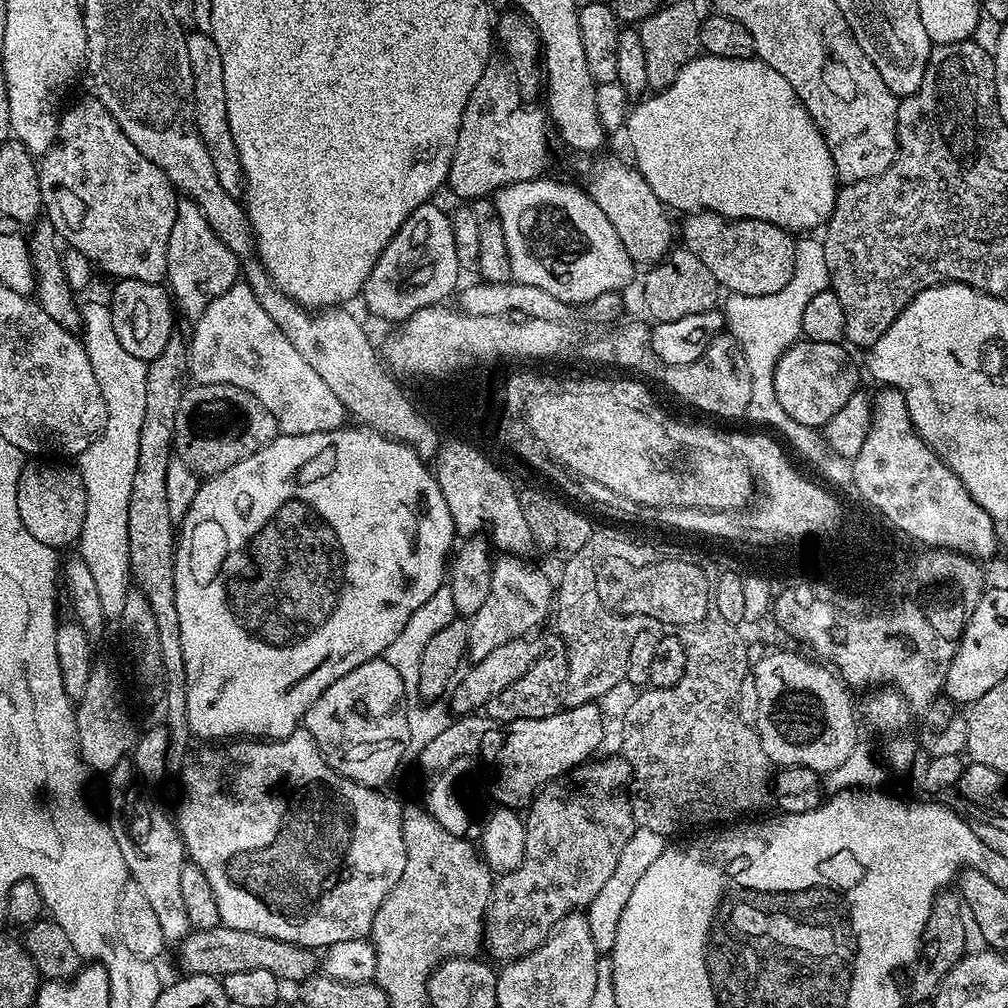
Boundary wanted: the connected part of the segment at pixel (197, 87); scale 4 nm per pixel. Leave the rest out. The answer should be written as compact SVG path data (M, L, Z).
M192 30L187 33L187 38L190 70L194 78L196 125L214 162L214 171L218 174L218 186L222 186L226 194L239 197L245 186L244 171L238 158L238 150L234 146L234 138L230 134L230 122L226 114L226 82L222 78L222 54L218 54L218 46L214 46L209 33Z

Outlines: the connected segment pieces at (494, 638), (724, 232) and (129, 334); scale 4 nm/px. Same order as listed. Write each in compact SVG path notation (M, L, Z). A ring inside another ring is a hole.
M501 555L492 566L486 602L470 618L467 655L478 661L492 650L498 650L498 646L506 646L506 642L527 637L547 616L549 619L553 608L554 584L548 581L547 574L535 572L519 555Z
M705 211L685 215L683 220L684 225L678 228L679 235L684 235L683 247L706 265L725 293L769 296L790 282L797 241L788 229L765 220L730 220Z
M134 278L116 280L113 285L110 307L118 342L122 342L122 347L134 354L134 358L145 362L158 358L158 354L166 350L166 342L170 342L174 335L174 301L169 289L163 283L138 282Z

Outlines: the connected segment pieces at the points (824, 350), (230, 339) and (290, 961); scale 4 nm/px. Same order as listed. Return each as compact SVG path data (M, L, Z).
M801 338L784 351L782 358L778 358L778 366L774 370L774 394L778 394L779 405L786 414L790 414L790 418L794 418L794 422L813 430L823 429L830 418L846 406L849 398L857 395L856 368L847 350L843 343Z
M237 282L230 286L230 290L226 290L226 294L214 298L214 302L210 302L210 306L206 306L204 313L194 322L193 328L196 329L190 335L188 370L195 383L229 384L254 394L254 398L258 398L258 402L262 402L262 406L274 414L277 429L286 436L314 434L345 427L346 413L342 402L334 398L330 386L322 382L319 374L310 367L310 362L306 362L306 358L294 350L290 338L278 330L274 318L262 310L262 302L254 298L254 290L250 290L247 282Z
M223 926L192 930L185 940L180 941L178 951L183 971L193 976L222 978L238 970L270 970L270 974L274 974L281 982L303 982L318 972L318 956L313 949L303 948L294 942L266 938L266 934L250 934L250 930L234 930Z

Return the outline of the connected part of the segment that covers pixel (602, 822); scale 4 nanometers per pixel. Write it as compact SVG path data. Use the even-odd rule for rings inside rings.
M623 755L608 756L605 760L589 759L565 772L558 780L551 780L537 791L527 805L525 826L525 853L521 864L512 872L505 872L493 883L488 909L484 915L484 943L493 961L509 962L529 955L542 946L568 915L587 909L598 890L606 886L626 842L637 831L634 814L630 810L630 796L626 785L632 779L632 767Z

